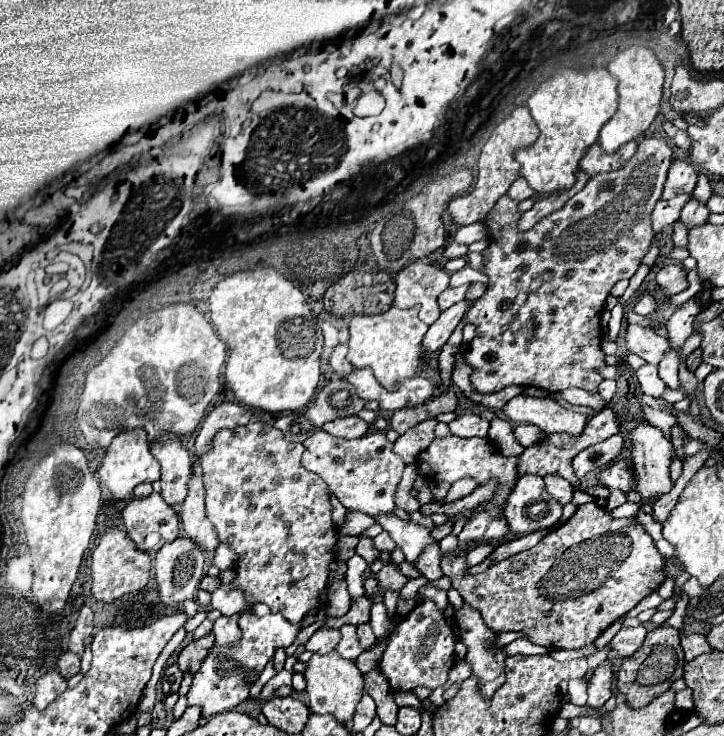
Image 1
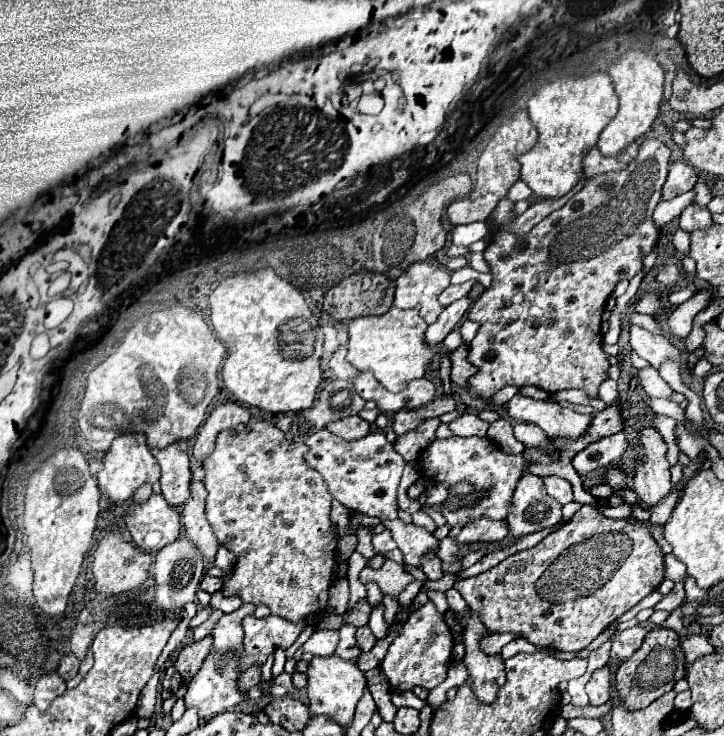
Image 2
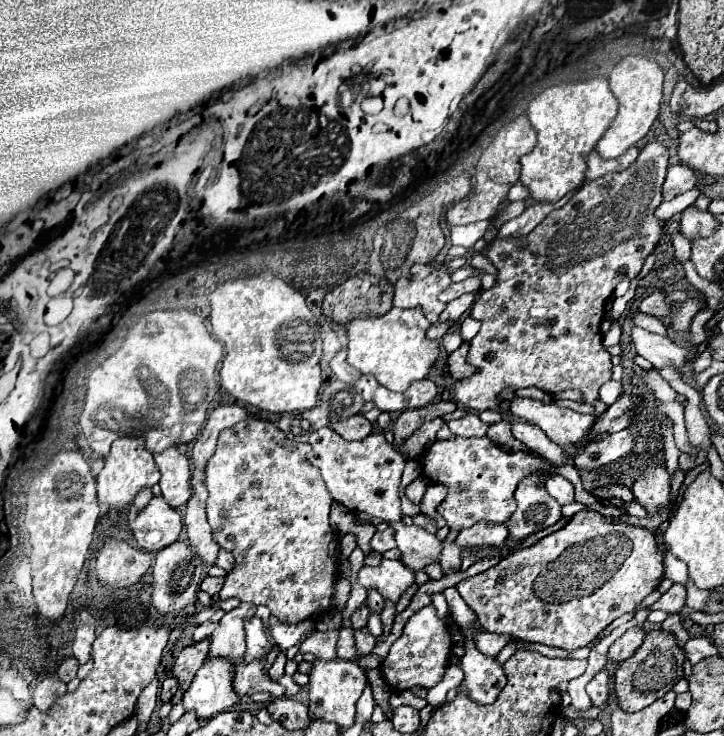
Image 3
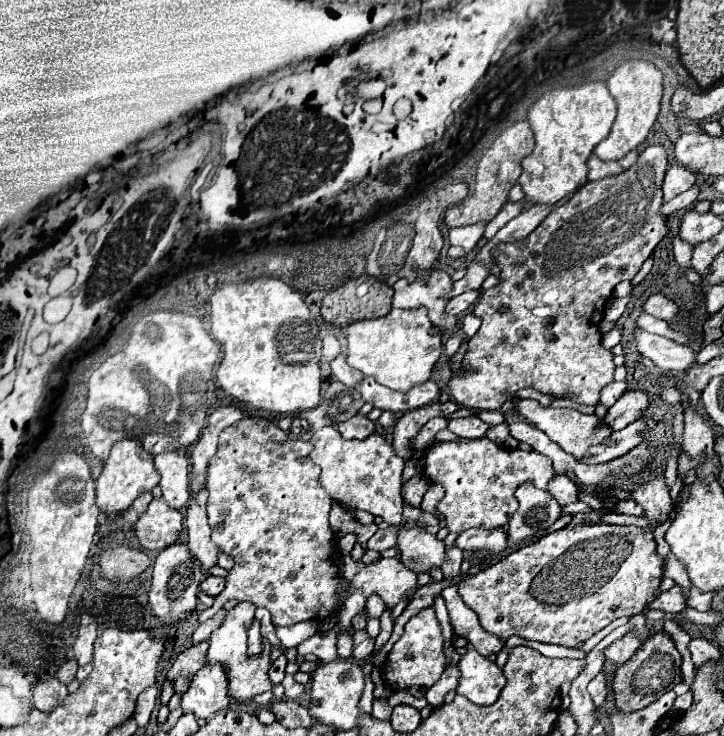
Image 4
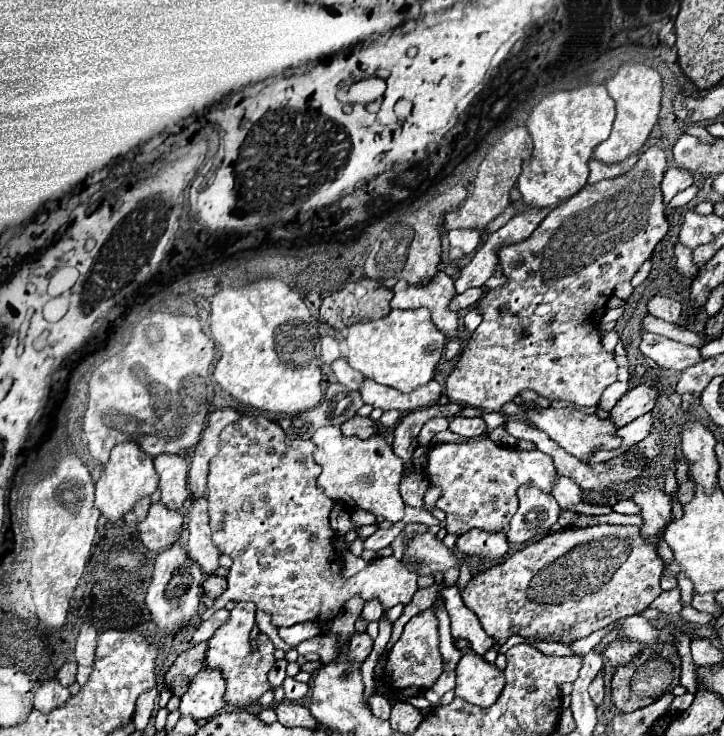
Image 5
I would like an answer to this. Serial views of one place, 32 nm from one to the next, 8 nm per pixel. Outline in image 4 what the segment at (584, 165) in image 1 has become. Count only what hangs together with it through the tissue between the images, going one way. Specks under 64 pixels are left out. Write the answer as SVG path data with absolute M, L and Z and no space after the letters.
M630 152L624 160L604 162L604 160L600 160L600 158L596 158L596 156L592 154L590 160L588 160L588 168L590 168L590 172L588 172L588 182L596 182L596 180L602 180L602 178L606 178L606 176L616 176L616 174L628 170L628 168L636 162L636 158L638 158L638 152Z

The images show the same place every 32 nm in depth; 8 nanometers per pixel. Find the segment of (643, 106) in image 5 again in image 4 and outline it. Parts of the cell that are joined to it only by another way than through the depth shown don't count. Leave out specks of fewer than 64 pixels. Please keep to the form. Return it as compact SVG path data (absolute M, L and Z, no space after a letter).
M628 60L608 80L608 90L612 92L616 104L618 104L618 116L612 124L612 130L606 140L602 140L594 154L604 160L622 160L628 152L640 148L640 144L646 140L650 128L654 126L658 112L660 112L660 98L662 98L662 72L644 60Z

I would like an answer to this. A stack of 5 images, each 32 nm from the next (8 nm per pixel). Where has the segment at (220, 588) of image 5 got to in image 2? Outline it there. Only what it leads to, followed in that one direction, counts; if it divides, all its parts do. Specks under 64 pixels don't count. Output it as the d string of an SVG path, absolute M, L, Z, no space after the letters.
M206 576L206 578L200 582L200 588L202 588L204 592L208 592L208 594L214 594L214 592L218 592L218 590L222 588L222 584L224 584L224 578Z

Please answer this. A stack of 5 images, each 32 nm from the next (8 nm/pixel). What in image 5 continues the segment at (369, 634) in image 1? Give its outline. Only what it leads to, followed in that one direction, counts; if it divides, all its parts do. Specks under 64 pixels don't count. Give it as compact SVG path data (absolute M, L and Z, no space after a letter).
M354 634L350 638L350 646L348 646L346 658L350 662L364 662L366 656L370 654L370 650L372 650L372 644L374 642L368 638L368 634Z

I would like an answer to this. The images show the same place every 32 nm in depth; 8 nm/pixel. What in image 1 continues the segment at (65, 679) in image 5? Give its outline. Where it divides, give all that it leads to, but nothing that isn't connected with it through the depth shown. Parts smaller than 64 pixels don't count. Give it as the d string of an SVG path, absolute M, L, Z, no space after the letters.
M64 652L58 658L58 672L68 680L72 676L76 676L80 672L80 656L72 654L72 652Z

